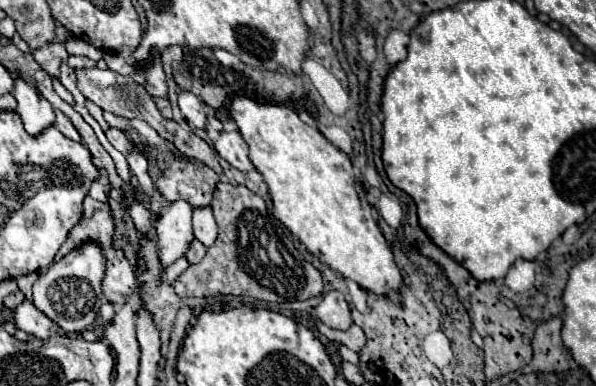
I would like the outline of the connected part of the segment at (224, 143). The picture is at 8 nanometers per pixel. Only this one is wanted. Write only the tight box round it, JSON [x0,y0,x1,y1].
[214,132,254,172]

